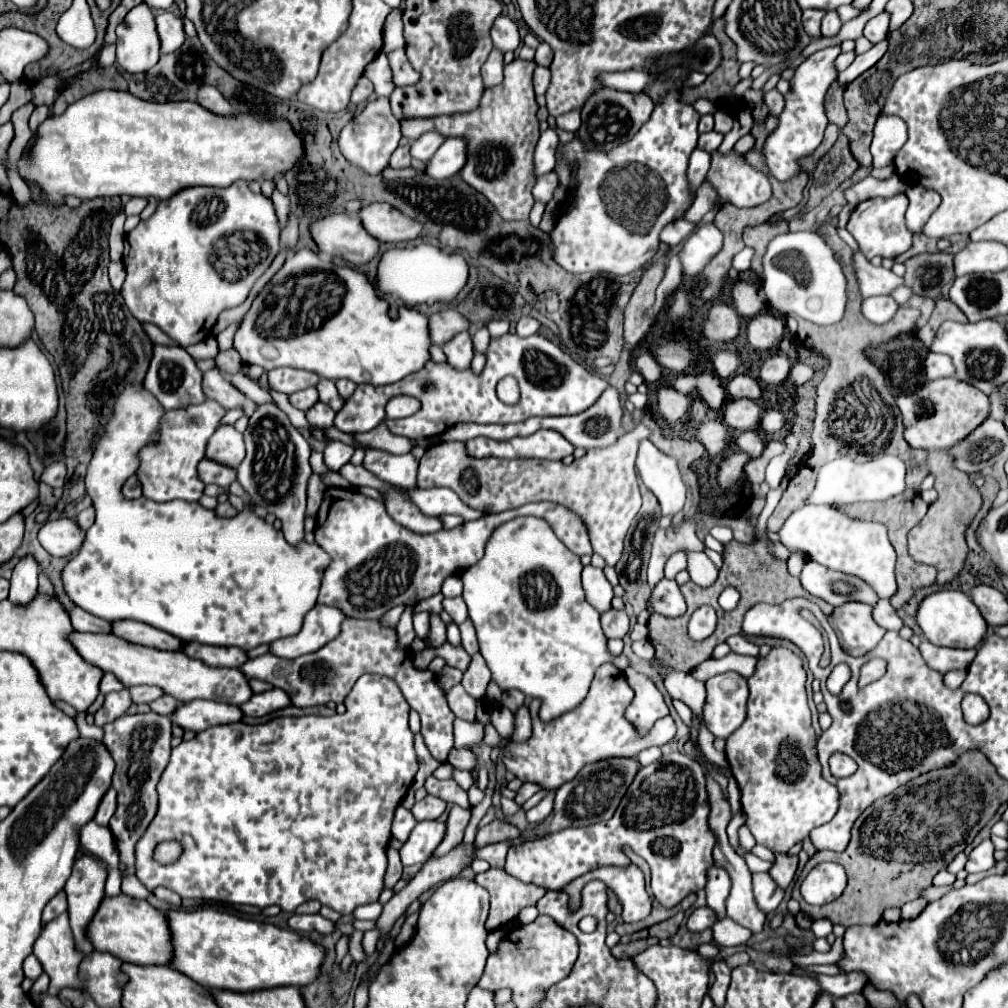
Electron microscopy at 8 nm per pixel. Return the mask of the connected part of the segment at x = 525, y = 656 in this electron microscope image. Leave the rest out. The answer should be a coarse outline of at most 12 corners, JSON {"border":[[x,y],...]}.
{"border":[[536,517],[464,571],[502,689],[578,707],[614,663],[582,563]]}

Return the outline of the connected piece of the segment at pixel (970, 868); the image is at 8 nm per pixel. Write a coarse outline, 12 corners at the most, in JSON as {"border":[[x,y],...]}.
{"border":[[984,839],[968,855],[966,871],[984,873],[994,867],[994,845]]}

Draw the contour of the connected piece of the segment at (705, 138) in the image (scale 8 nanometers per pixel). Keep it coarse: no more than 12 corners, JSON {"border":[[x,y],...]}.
{"border":[[718,131],[702,133],[698,149],[718,151],[724,135]]}

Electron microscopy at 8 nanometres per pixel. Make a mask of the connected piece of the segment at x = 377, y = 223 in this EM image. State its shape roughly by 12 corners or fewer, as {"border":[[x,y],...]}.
{"border":[[388,203],[360,211],[366,231],[384,243],[422,237],[424,225]]}

